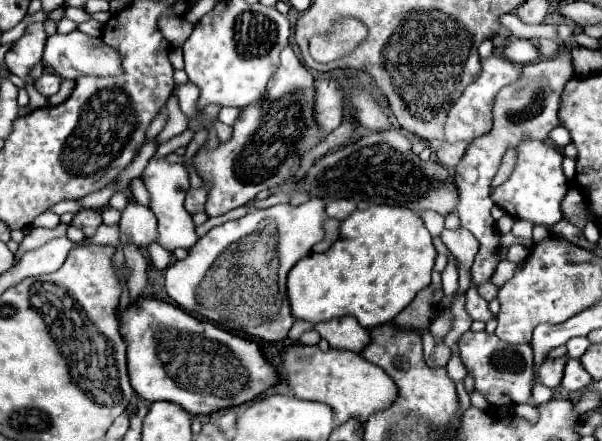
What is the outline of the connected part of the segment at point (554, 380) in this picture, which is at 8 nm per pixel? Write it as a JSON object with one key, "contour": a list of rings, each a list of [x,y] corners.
{"contour":[[[563,356],[563,358],[547,358],[539,366],[539,380],[549,388],[557,388],[561,384],[565,364],[567,364],[567,356]]]}

